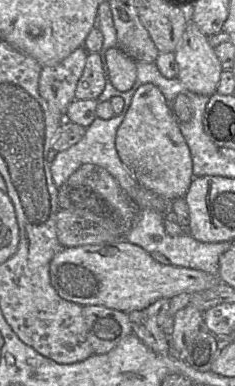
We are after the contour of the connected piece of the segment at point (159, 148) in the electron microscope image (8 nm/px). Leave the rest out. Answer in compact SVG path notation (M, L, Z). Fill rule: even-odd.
M146 83L136 90L117 129L115 148L139 185L170 200L185 196L194 178L190 149L158 87Z

